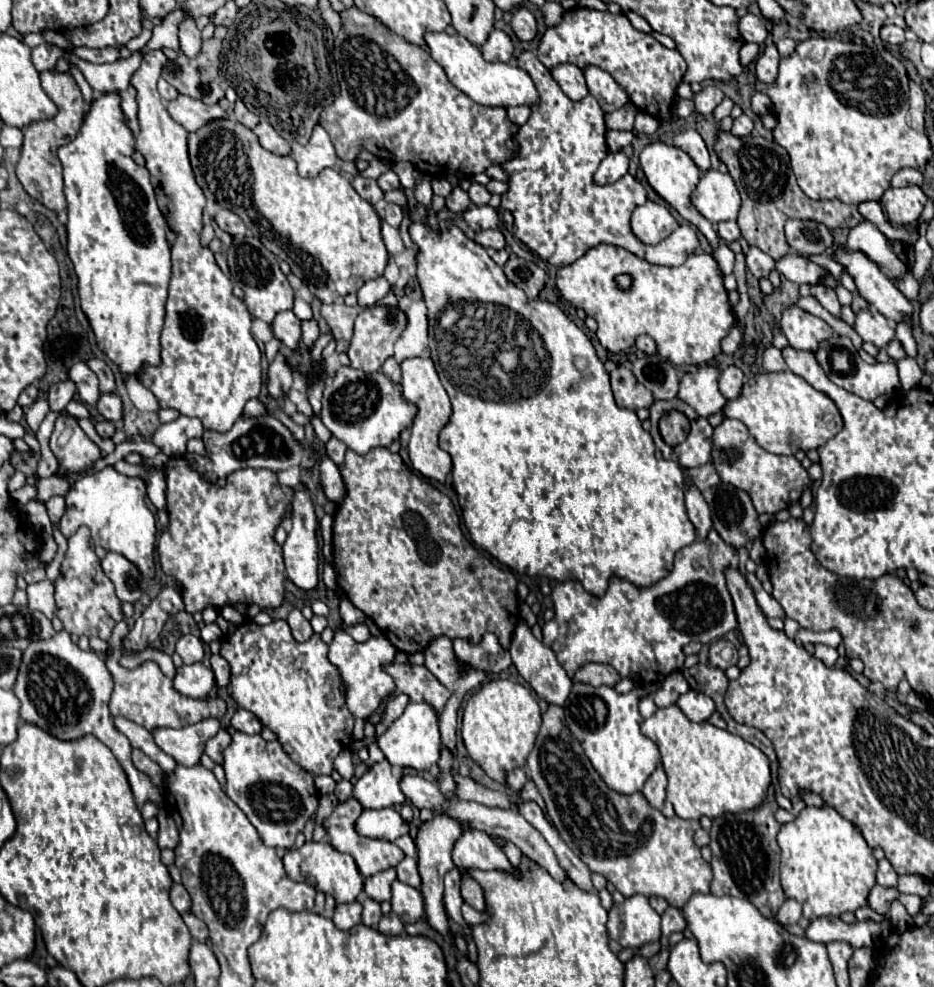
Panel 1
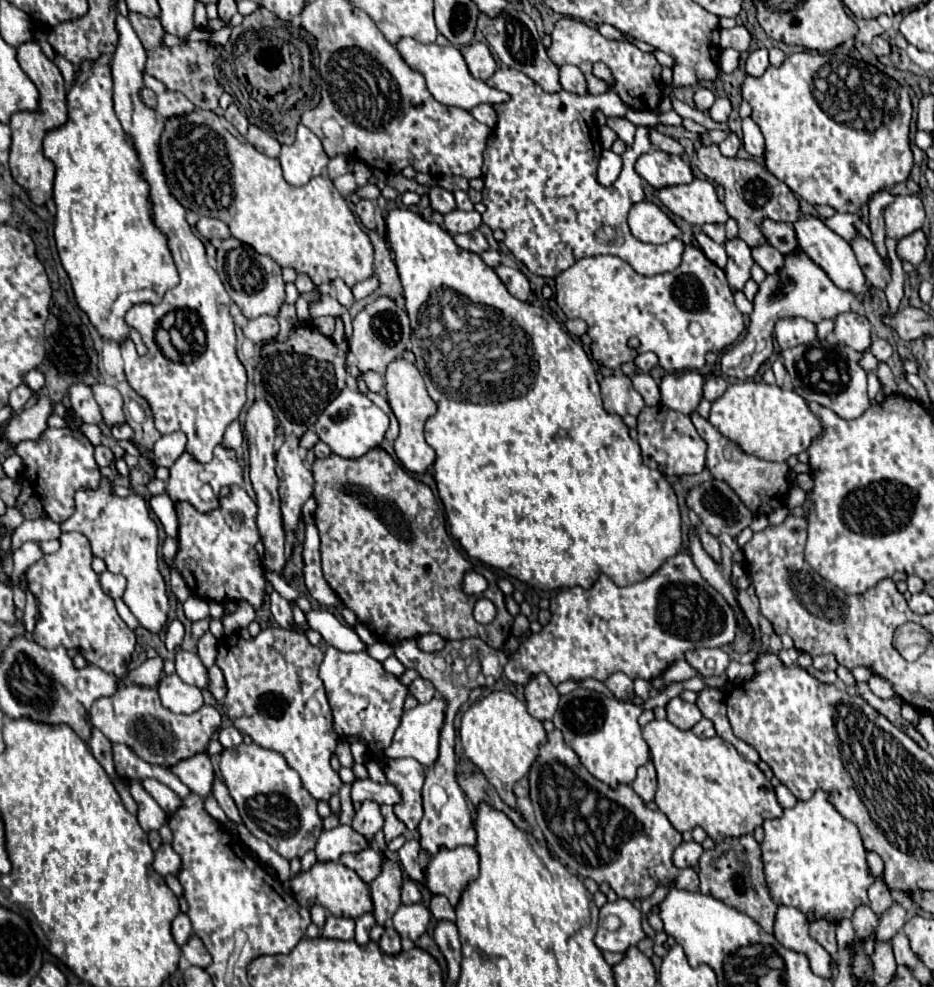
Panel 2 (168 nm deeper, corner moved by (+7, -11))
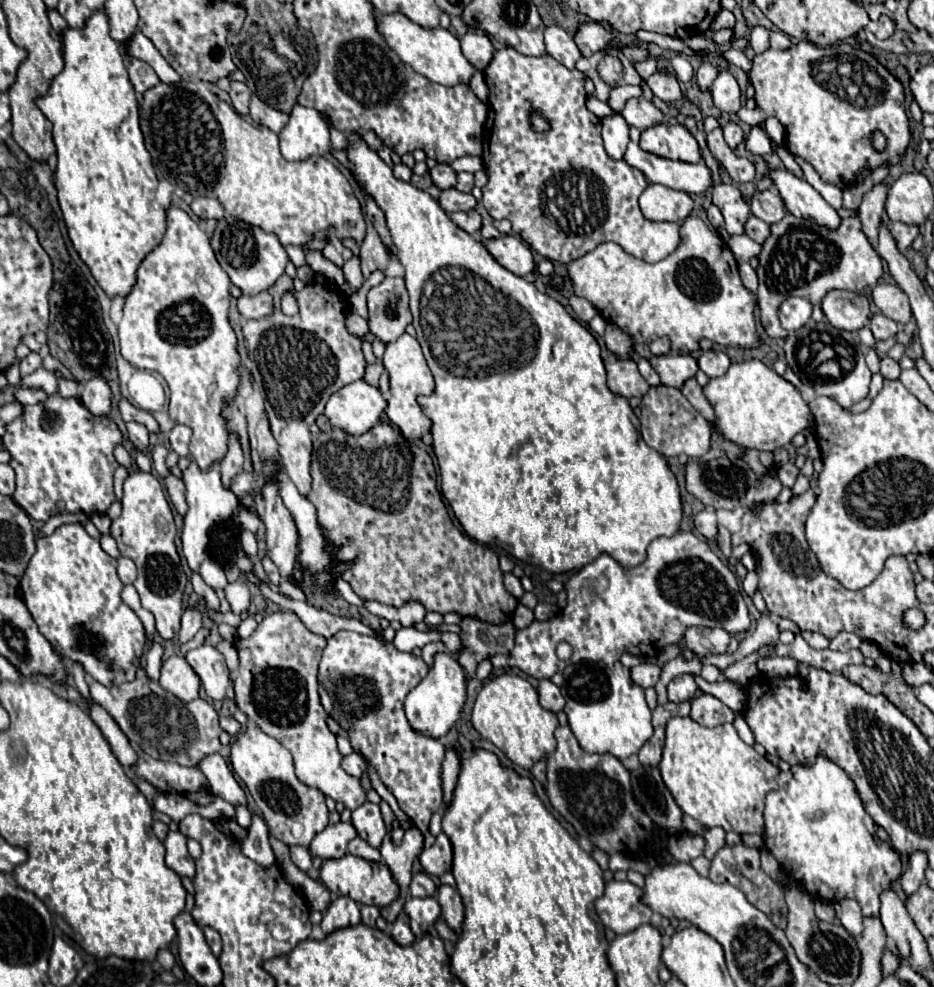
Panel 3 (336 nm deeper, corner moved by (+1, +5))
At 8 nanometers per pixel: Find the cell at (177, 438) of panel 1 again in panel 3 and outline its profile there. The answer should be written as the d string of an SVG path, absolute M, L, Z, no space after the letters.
M176 424L170 434L168 434L168 442L170 448L178 454L178 456L188 456L188 442L192 436L192 428L184 426L184 424Z

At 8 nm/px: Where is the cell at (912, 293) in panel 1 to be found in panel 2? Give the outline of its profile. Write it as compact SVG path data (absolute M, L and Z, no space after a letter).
M858 234L858 236L854 236L854 240L850 240L850 246L854 250L854 256L856 256L866 280L876 288L886 288L886 284L890 282L890 272L886 270L886 264L880 258L880 254L876 252L874 244L868 238L864 238L862 234Z

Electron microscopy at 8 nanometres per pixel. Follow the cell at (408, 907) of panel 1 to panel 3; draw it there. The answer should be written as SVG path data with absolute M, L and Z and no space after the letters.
M434 896L410 898L406 902L404 910L410 916L410 928L416 934L416 938L426 934L432 928L432 924L436 922L436 918L440 916L440 906Z

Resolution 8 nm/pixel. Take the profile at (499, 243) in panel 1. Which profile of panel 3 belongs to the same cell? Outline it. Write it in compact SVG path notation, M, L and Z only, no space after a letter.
M476 210L454 212L454 214L450 214L450 218L452 218L462 230L466 230L466 232L472 234L472 236L478 236L478 232L480 232L480 228L482 228L482 218L480 218L480 214L478 214Z

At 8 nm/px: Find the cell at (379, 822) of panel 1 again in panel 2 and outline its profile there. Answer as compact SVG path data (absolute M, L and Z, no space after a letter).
M338 826L334 830L324 830L316 844L316 858L320 862L338 862L346 852L362 852L366 846L364 836L354 832L350 826Z

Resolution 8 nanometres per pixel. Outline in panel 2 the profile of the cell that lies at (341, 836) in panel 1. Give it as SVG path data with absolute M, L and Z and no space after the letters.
M362 850L358 854L344 854L340 858L340 862L354 870L366 884L370 884L378 874L380 874L380 868L382 868L382 858L376 850Z

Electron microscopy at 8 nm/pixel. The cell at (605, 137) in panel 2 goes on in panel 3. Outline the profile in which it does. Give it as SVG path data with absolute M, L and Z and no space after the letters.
M642 96L628 100L621 115L624 116L624 120L630 126L636 126L638 130L646 130L650 126L656 126L656 124L662 124L664 122L662 110L656 108L650 100L646 100Z

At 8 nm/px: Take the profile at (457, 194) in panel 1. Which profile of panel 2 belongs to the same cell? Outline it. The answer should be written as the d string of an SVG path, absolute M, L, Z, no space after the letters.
M434 186L428 196L430 196L432 210L436 210L440 214L448 214L448 212L452 212L456 208L454 194L448 192L448 190L444 190L444 188L440 188L440 186Z

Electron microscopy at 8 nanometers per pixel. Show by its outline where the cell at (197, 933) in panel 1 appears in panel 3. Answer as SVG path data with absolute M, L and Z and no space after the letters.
M204 928L204 938L212 950L214 956L220 956L220 950L222 950L222 944L220 944L220 934L214 930L214 928Z

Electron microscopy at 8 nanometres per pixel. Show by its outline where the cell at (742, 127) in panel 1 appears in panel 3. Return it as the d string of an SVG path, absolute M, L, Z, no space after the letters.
M728 122L722 130L724 130L724 138L726 138L730 148L736 148L744 140L744 132L736 122Z

